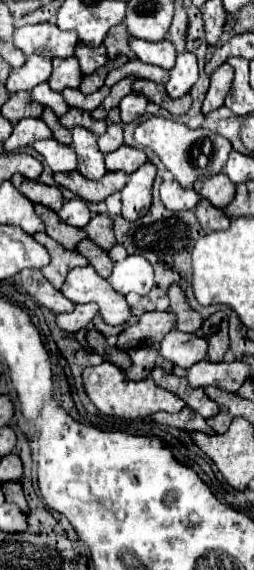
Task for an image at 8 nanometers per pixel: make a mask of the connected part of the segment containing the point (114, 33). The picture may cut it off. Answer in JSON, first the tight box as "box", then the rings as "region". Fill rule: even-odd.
{"box":[104,24,136,60],"region":[[[124,24],[114,26],[114,28],[108,32],[106,40],[104,40],[104,46],[106,46],[106,50],[108,50],[108,58],[114,60],[114,58],[118,58],[120,54],[124,54],[124,56],[128,56],[128,58],[136,58],[134,52],[130,50],[128,42],[130,42],[130,34],[128,34],[126,26],[124,26]]]}

